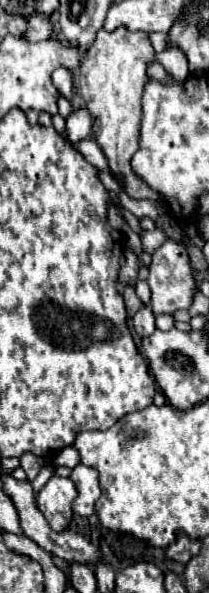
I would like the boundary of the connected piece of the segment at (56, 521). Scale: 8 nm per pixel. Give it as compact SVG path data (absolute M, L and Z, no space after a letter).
M52 475L50 481L36 493L36 505L48 525L56 531L68 527L72 519L72 501L76 499L76 487L70 477Z

